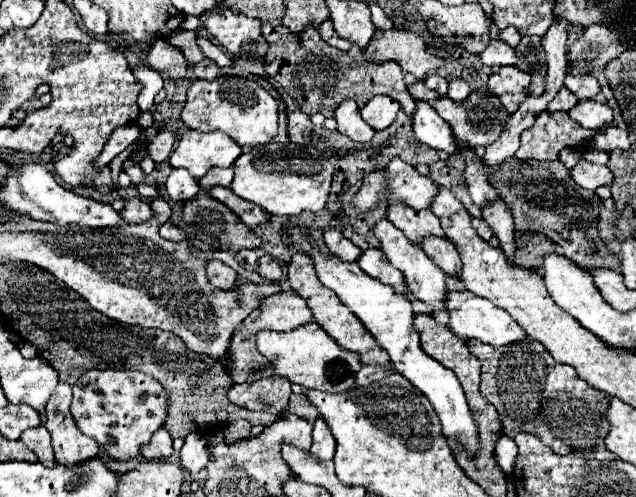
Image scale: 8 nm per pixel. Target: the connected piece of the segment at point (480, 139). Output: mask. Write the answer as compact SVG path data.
M414 82L408 86L410 94L414 98L420 98L420 100L426 100L452 128L452 134L456 136L458 142L464 142L466 146L470 148L476 148L476 150L482 150L486 148L488 144L492 144L500 132L506 128L506 122L508 122L508 112L504 112L504 104L500 104L500 98L498 96L492 96L492 94L484 94L484 92L470 92L470 96L462 102L454 102L452 98L448 96L438 96L436 92L432 92L430 88L426 88L422 82Z

